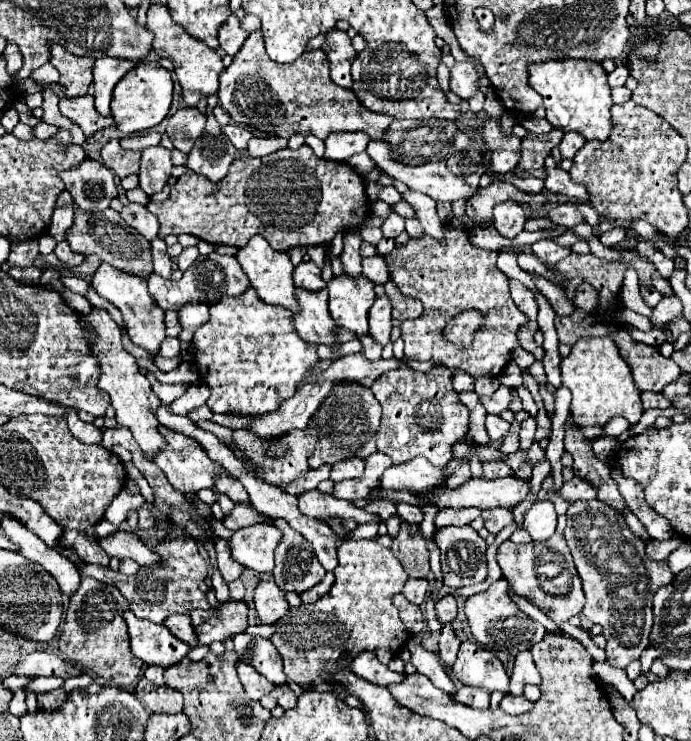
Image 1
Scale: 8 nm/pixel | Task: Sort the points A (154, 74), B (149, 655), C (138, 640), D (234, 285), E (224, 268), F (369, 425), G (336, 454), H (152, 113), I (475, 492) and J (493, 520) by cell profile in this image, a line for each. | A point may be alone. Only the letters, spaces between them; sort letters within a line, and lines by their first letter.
A H
B C
D E
F G
I
J

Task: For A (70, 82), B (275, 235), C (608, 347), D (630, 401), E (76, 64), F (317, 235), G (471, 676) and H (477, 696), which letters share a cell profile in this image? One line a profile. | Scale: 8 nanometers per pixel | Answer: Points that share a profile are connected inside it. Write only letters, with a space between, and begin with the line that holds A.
A E
B F
C D
G
H

